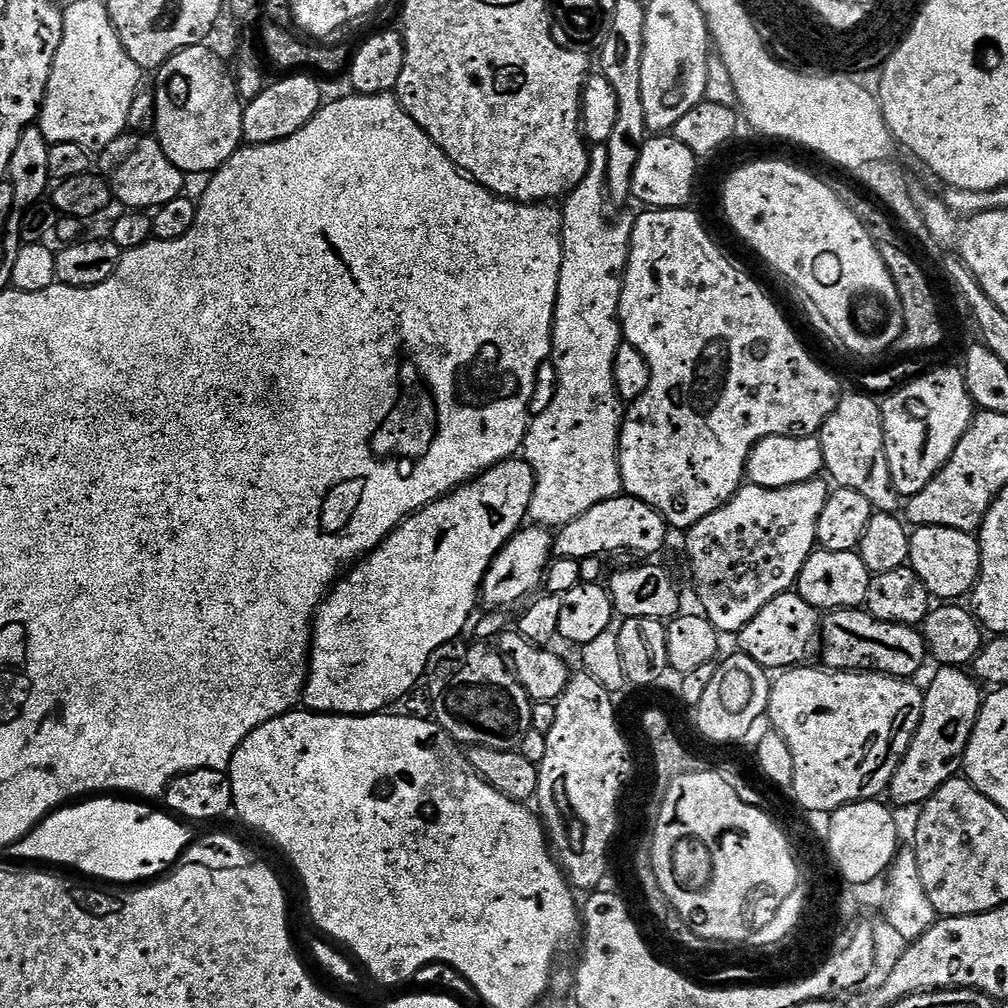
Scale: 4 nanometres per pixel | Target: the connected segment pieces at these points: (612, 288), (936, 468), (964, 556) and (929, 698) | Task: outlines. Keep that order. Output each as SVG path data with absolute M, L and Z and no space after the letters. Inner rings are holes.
M596 146L591 149L586 177L582 178L573 192L568 193L563 204L560 241L564 246L564 257L558 280L550 357L550 363L556 367L556 393L554 402L550 402L542 414L531 417L522 449L523 459L528 461L536 475L536 489L528 507L528 515L533 525L541 525L549 530L565 528L574 522L574 518L598 506L599 502L617 499L624 486L620 477L622 408L618 403L613 372L618 348L622 343L620 299L624 289L624 275L628 270L628 255L632 252L633 221L612 220L608 213L607 147Z
M959 367L917 375L892 394L888 401L880 404L886 456L890 462L892 487L901 497L907 498L926 490L926 482L946 466L958 442L962 442L966 430L972 425L974 405Z
M926 526L917 527L911 533L910 554L908 555L908 564L918 574L918 578L925 583L928 591L940 602L956 602L961 598L967 597L976 586L976 579L980 577L980 542L971 532L954 530L946 526Z
M940 666L935 670L937 672L933 674L928 688L923 689L924 705L922 706L922 718L918 730L898 766L898 770L894 770L894 778L888 784L887 795L892 796L893 801L891 800L891 803L893 805L901 804L904 808L914 807L913 809L915 809L917 806L923 806L945 782L953 779L961 771L964 763L964 751L970 742L976 720L979 718L982 703L981 685L971 675L968 677L964 673L967 671L960 666Z

